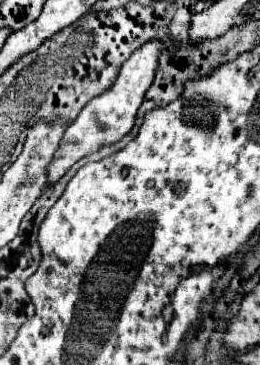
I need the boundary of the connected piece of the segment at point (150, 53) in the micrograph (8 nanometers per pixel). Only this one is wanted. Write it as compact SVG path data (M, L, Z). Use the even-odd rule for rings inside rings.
M152 40L148 44L144 44L142 48L138 48L128 62L124 62L124 66L120 68L120 74L116 78L116 82L112 84L110 90L106 90L104 94L100 94L98 98L90 100L82 112L78 114L76 122L72 122L64 136L62 136L62 144L50 164L50 180L48 184L56 184L72 164L76 164L80 158L94 154L96 150L100 150L102 146L110 146L116 144L118 140L122 140L134 126L136 122L136 114L138 108L144 100L146 90L150 88L152 80L154 80L154 72L158 66L158 54L160 54L162 42L160 40Z

